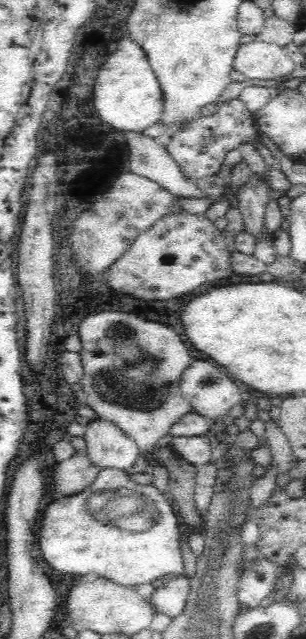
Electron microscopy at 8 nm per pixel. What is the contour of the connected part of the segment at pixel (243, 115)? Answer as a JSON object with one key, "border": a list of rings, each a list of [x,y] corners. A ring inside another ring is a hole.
{"border":[[[240,99],[229,100],[218,106],[214,114],[197,116],[180,126],[180,130],[170,132],[166,137],[166,147],[172,158],[180,165],[184,176],[191,180],[207,175],[216,175],[224,157],[241,144],[266,144],[267,137],[256,125],[256,118]]]}

